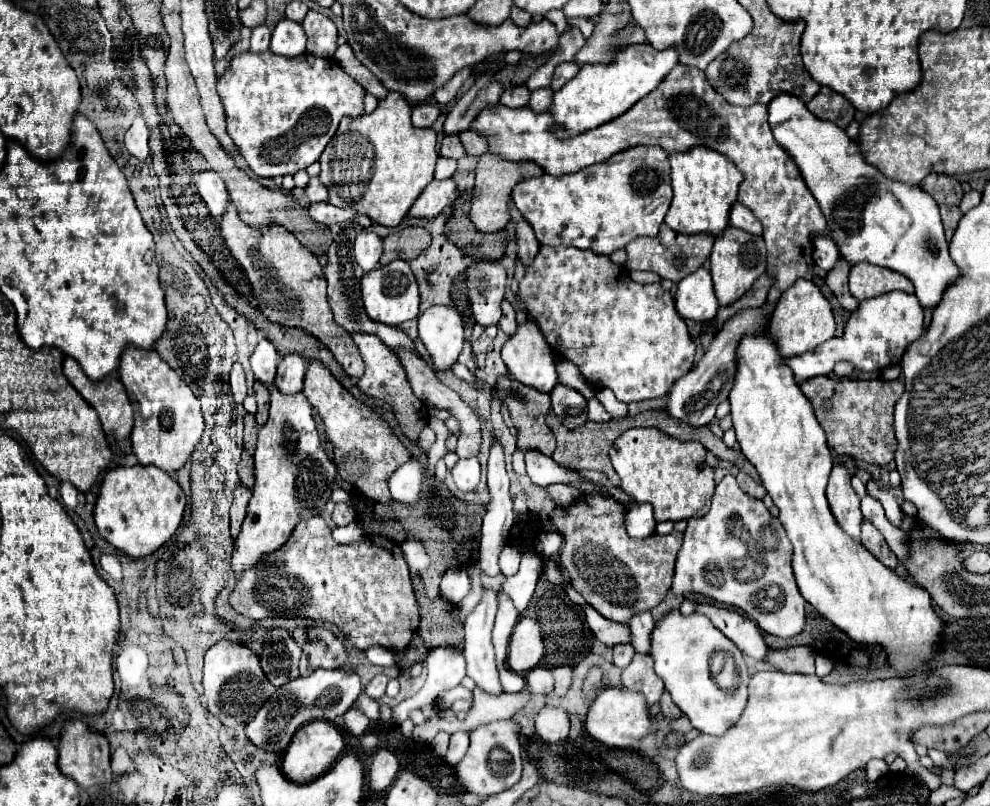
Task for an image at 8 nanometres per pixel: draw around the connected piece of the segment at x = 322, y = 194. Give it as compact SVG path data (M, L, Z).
M310 178L310 182L304 188L304 192L306 192L310 202L324 202L324 200L328 200L328 192L324 190L324 186L322 186L322 182L318 178Z

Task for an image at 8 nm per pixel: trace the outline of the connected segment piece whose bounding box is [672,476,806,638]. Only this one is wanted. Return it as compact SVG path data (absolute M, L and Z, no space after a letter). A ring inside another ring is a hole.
M724 476L716 486L708 514L688 520L676 558L672 592L698 592L722 604L742 608L766 634L792 638L806 626L806 600L796 586L790 562L792 544L780 520L768 512L762 500L742 492L734 476ZM730 530L744 530L744 540L734 538Z

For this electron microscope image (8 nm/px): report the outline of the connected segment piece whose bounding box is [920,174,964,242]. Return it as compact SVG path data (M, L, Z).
M928 174L920 182L920 188L936 200L940 214L942 214L946 240L950 242L960 218L964 216L962 210L960 210L960 200L964 196L960 182L952 176L944 176L944 174Z

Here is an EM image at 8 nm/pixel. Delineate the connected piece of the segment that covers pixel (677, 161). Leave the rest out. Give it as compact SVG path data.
M696 146L684 154L670 154L670 180L674 188L674 200L666 214L666 224L680 234L720 234L728 226L730 206L736 202L738 186L744 180L740 170L716 150Z

